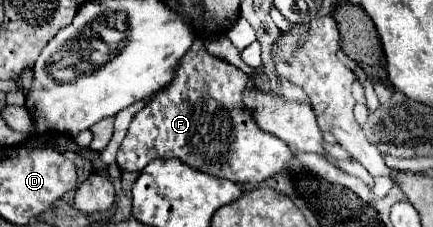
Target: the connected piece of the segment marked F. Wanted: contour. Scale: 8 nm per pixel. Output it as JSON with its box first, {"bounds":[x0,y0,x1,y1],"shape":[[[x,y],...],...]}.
{"bounds":[117,39,293,185],"shape":[[[195,39],[181,59],[181,65],[177,65],[173,81],[157,91],[131,119],[117,151],[117,165],[121,171],[143,171],[157,157],[177,157],[203,173],[249,185],[259,185],[275,173],[281,173],[293,159],[293,151],[279,137],[263,133],[251,121],[243,109],[245,87],[255,87],[249,75],[209,55],[203,41]]]}

